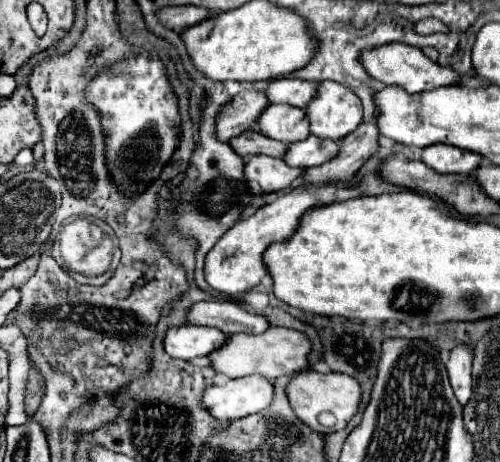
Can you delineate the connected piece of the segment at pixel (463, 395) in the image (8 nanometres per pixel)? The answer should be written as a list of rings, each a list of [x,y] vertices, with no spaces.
[[[458,344],[450,350],[450,358],[446,364],[454,394],[462,406],[466,406],[472,394],[472,356],[474,350],[468,344]]]

